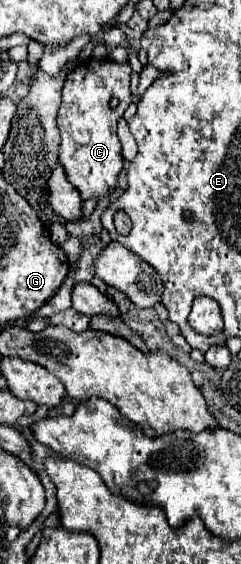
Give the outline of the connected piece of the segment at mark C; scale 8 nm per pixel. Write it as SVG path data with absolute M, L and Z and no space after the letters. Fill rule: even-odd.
M109 58L79 62L65 78L63 102L57 124L61 130L59 162L65 168L67 180L79 190L81 198L105 198L117 188L117 176L123 170L121 142L117 138L117 122L131 104L131 66L117 64ZM111 96L119 98L115 110L109 108Z

